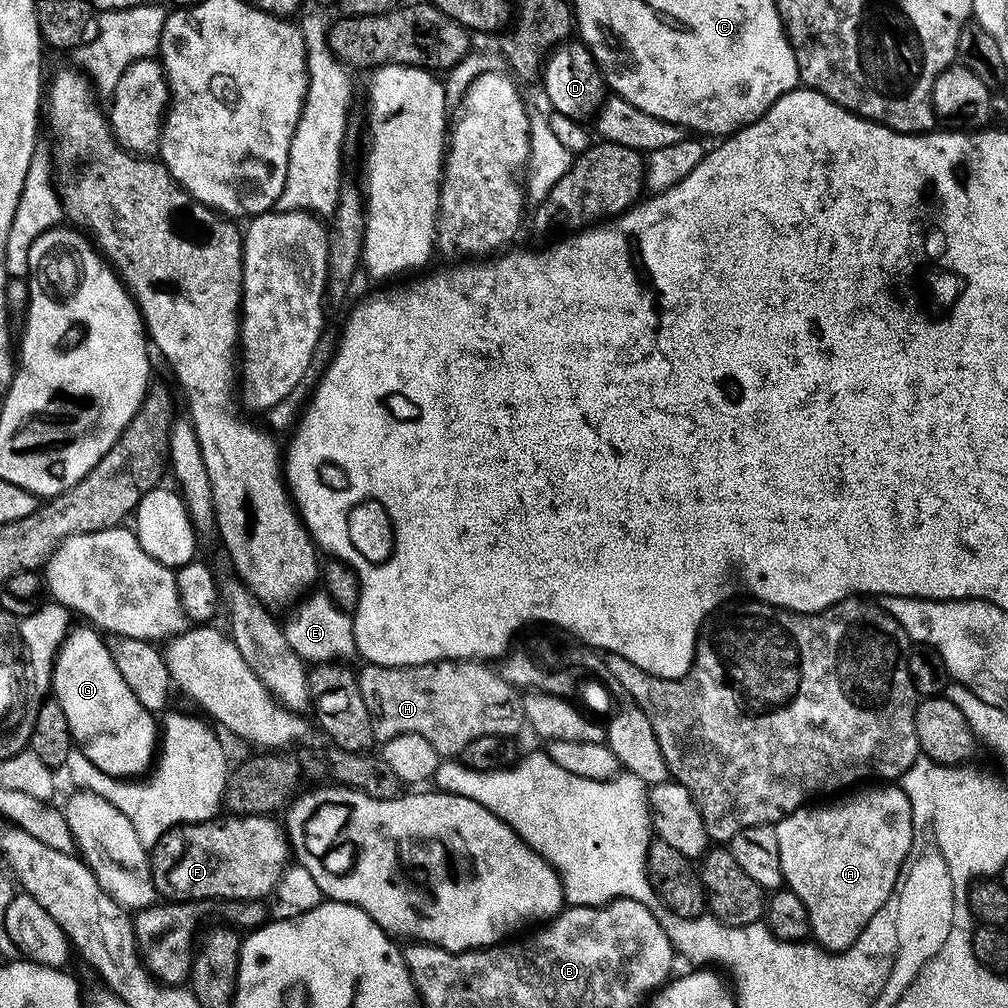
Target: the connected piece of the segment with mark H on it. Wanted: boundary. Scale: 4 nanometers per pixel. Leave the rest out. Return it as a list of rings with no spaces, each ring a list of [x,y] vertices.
[[[438,660],[435,664],[411,664],[410,666],[382,666],[381,664],[365,663],[363,667],[364,669],[359,669],[358,679],[362,698],[372,716],[372,734],[377,741],[383,742],[398,734],[422,734],[422,738],[426,738],[426,742],[430,742],[430,746],[434,746],[434,750],[438,750],[440,757],[456,758],[459,757],[461,750],[470,746],[470,742],[474,742],[474,738],[482,738],[486,734],[515,737],[516,731],[520,727],[522,729],[525,727],[524,702],[521,693],[514,686],[510,686],[510,682],[503,680],[495,667],[489,666],[487,663],[475,660]]]

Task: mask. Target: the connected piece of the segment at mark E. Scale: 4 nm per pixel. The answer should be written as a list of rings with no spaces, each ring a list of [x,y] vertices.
[[[309,591],[288,614],[288,621],[285,619],[282,624],[286,642],[290,642],[294,654],[298,654],[305,665],[348,662],[351,656],[357,655],[353,617],[338,608],[325,591]]]

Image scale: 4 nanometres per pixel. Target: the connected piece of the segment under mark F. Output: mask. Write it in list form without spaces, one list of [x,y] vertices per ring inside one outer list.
[[[224,814],[219,818],[200,823],[179,824],[162,834],[150,848],[149,870],[157,893],[169,901],[220,900],[263,901],[276,890],[280,875],[290,863],[290,845],[287,835],[271,815],[245,816],[243,814]]]

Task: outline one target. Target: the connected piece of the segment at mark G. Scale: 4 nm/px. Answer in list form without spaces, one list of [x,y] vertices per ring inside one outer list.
[[[73,627],[56,651],[56,660],[52,664],[51,695],[62,706],[66,722],[70,722],[75,747],[80,748],[98,770],[119,778],[139,777],[149,771],[158,752],[157,717],[148,712],[138,698],[134,698],[134,690],[130,690],[130,686],[126,686],[126,678],[118,674],[118,666],[114,666],[114,658],[110,658],[110,650],[101,633],[95,627],[83,627]]]

